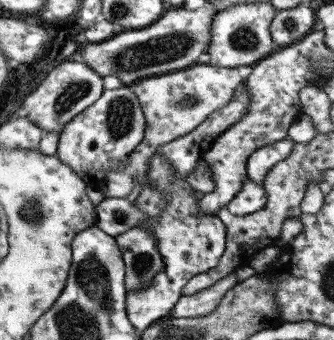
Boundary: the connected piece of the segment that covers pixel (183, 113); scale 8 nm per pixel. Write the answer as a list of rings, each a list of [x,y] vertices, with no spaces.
[[[200,61],[174,72],[136,81],[133,93],[144,116],[144,136],[128,155],[126,165],[122,169],[108,171],[104,175],[99,185],[101,192],[108,197],[123,198],[131,193],[133,187],[142,186],[146,181],[150,157],[158,147],[193,131],[207,116],[225,107],[242,79],[236,68],[212,66]]]

